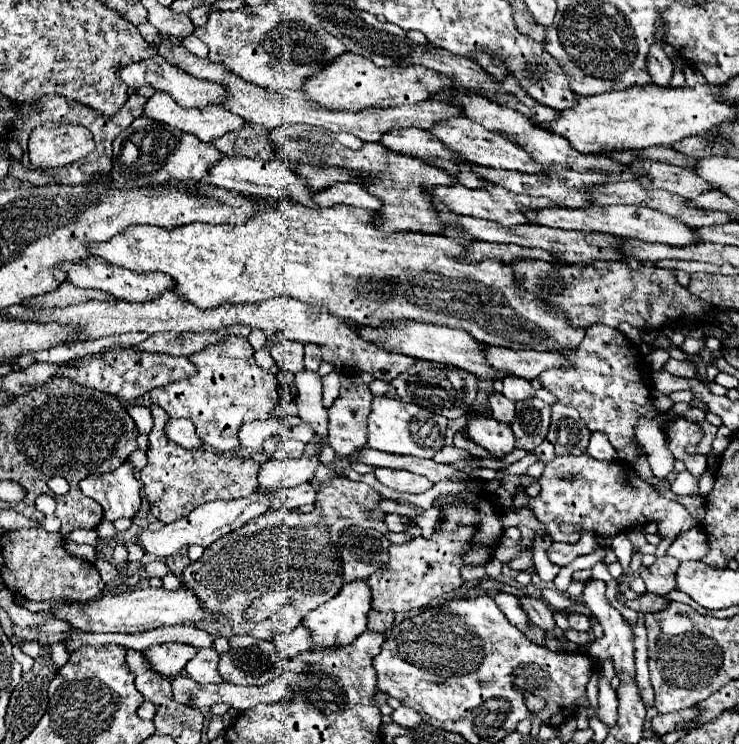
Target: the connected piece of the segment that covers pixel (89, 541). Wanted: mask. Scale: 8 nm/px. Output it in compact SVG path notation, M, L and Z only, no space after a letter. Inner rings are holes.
M88 529L72 531L72 533L68 533L68 539L74 541L74 543L86 543L86 545L96 545L98 543L98 535L94 531L88 531Z

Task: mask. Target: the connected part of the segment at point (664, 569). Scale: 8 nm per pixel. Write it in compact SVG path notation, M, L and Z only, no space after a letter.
M658 557L652 567L642 567L640 575L646 583L646 591L656 593L656 595L668 595L676 583L674 583L674 573L678 569L678 561L674 557Z

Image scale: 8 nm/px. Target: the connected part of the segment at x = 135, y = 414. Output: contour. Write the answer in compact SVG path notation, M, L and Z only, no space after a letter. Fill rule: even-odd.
M128 407L128 413L136 421L140 433L148 433L152 429L154 421L152 421L152 415L150 415L150 409L148 407Z

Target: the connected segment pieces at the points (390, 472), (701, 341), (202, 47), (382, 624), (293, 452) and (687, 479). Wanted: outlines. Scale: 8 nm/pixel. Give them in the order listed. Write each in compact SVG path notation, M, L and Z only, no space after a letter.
M376 467L374 469L376 479L394 489L394 491L402 491L402 493L424 493L426 489L430 489L434 483L422 475L414 475L408 471L394 471L394 469L384 469L384 467Z
M686 337L680 349L688 355L694 355L694 353L700 353L704 347L706 347L706 337Z
M191 34L190 36L186 37L182 44L188 51L190 51L192 54L207 58L208 56L208 47L206 44L204 44L200 39L198 39L194 34Z
M372 609L368 615L368 629L372 631L388 631L392 623L394 623L394 611Z
M284 439L278 443L278 451L274 455L274 459L296 459L304 453L304 443L294 441L294 439Z
M683 471L676 477L674 482L671 483L671 491L678 496L700 495L698 481L689 471Z

